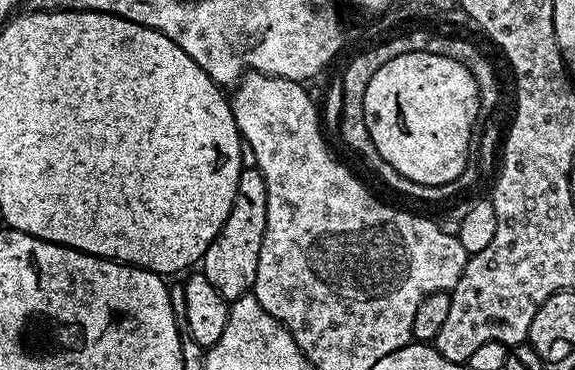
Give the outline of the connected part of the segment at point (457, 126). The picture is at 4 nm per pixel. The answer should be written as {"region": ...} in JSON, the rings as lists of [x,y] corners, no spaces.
{"region":[[[433,51],[408,52],[382,65],[374,77],[370,77],[370,85],[366,85],[364,98],[364,116],[366,129],[370,129],[370,141],[374,141],[374,149],[404,179],[421,183],[427,187],[437,187],[453,183],[458,176],[465,174],[464,166],[468,163],[468,146],[473,146],[472,126],[480,115],[480,98],[474,77],[470,77],[470,69],[466,65],[458,65],[450,57],[435,55]]]}

